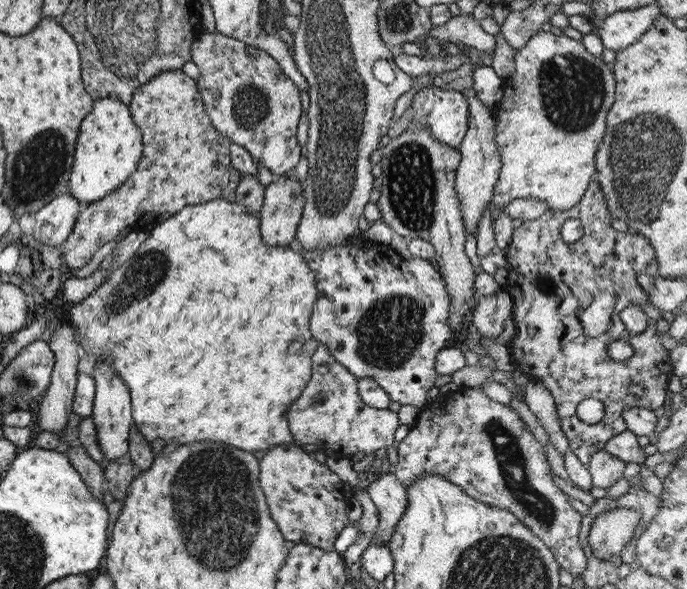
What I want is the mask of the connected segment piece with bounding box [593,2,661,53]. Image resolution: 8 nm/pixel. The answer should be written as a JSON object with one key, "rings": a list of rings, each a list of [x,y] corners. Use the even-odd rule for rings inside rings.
{"rings":[[[655,2],[633,10],[617,11],[597,23],[593,33],[599,35],[603,48],[617,53],[636,42],[660,15]]]}

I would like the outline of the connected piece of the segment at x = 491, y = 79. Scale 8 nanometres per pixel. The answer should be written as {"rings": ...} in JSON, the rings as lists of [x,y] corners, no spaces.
{"rings":[[[476,63],[472,70],[472,86],[476,92],[477,98],[489,109],[497,105],[502,97],[502,79],[490,66]]]}

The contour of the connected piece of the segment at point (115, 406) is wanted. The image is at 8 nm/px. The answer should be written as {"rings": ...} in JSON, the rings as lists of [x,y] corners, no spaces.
{"rings":[[[97,361],[93,366],[94,398],[91,406],[90,420],[94,422],[97,437],[97,446],[103,454],[103,461],[99,463],[101,468],[105,464],[119,460],[121,456],[128,454],[128,430],[132,425],[129,388],[121,384],[121,379],[116,377],[114,368],[105,361]]]}

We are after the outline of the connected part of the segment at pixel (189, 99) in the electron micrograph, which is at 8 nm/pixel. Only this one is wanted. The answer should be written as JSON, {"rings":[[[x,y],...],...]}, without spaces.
{"rings":[[[181,68],[157,73],[134,90],[128,104],[134,125],[142,134],[142,155],[129,178],[109,194],[89,203],[78,215],[62,247],[62,260],[67,273],[85,266],[89,258],[104,243],[113,240],[121,230],[148,233],[185,205],[198,205],[213,199],[229,202],[236,200],[235,189],[239,174],[230,163],[229,140],[214,129],[199,98],[196,82],[187,77]]]}

